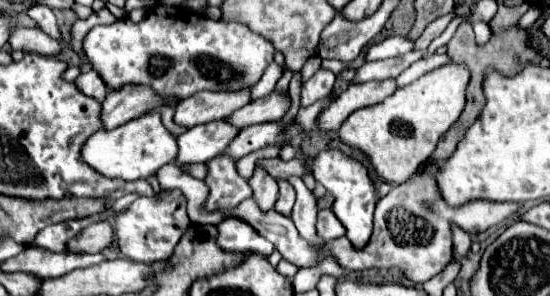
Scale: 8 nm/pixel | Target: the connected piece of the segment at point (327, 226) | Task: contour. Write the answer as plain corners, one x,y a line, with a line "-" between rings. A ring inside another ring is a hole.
320,210
318,212
318,222
316,222
316,232
324,242
336,240
340,236
344,236
344,228
340,224
340,220
334,216
332,210

